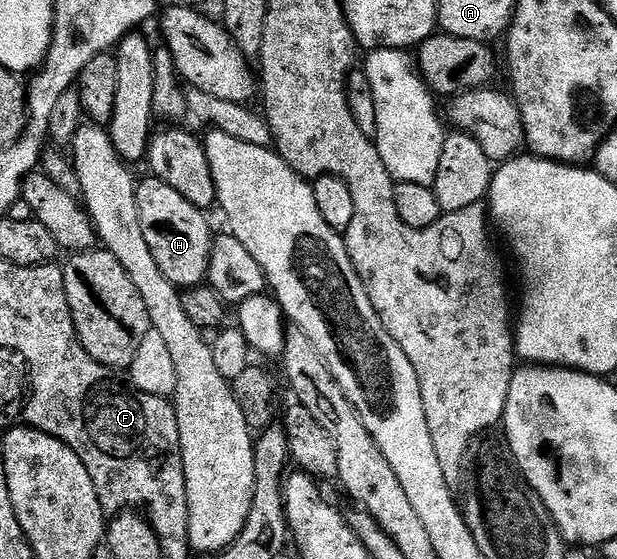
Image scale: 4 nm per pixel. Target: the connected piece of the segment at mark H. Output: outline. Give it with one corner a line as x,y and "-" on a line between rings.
152,174
147,175
146,181
138,184
136,202
140,210
140,226
144,230
144,239
148,242
148,250
152,250
152,258
156,258
156,266
164,270
166,277
172,280
175,288
179,290
199,287
200,280
197,280
197,276
203,275
212,243
212,231
210,232
210,224
206,221
207,213
192,206
188,198
180,198
180,194
176,194
176,190
168,186
168,182
160,182

